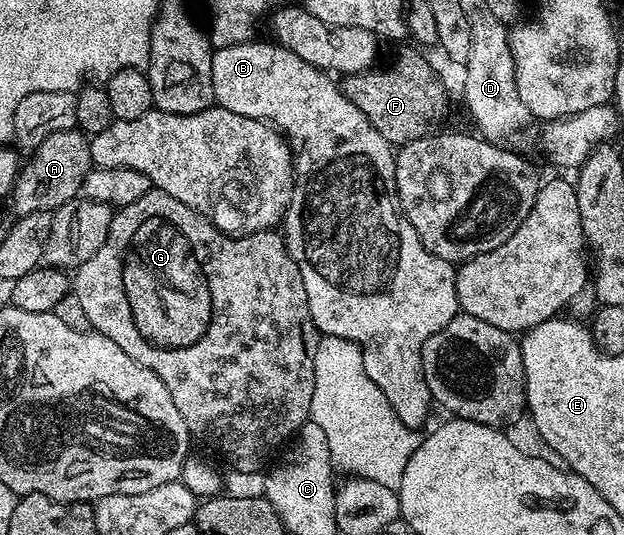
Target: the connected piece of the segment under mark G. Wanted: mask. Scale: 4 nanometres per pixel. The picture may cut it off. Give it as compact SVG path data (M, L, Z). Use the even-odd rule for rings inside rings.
M150 188L149 193L143 195L143 199L135 199L135 203L122 205L114 212L103 247L99 247L99 251L95 251L91 259L76 266L71 277L71 289L77 294L90 326L96 332L111 339L111 343L119 343L119 347L123 347L123 351L127 351L127 355L131 355L135 363L143 363L143 367L155 371L155 375L163 379L167 391L171 391L171 399L175 399L175 407L179 410L179 415L183 415L190 434L196 440L198 437L203 444L218 449L230 461L228 464L232 468L259 473L262 472L261 464L268 459L269 452L276 445L283 444L288 437L290 440L297 430L310 420L315 371L311 341L309 345L309 333L312 334L314 328L307 307L307 287L280 232L249 231L246 232L246 237L228 237L227 234L220 233L205 216L204 212L179 203L179 199L167 195L162 189Z

